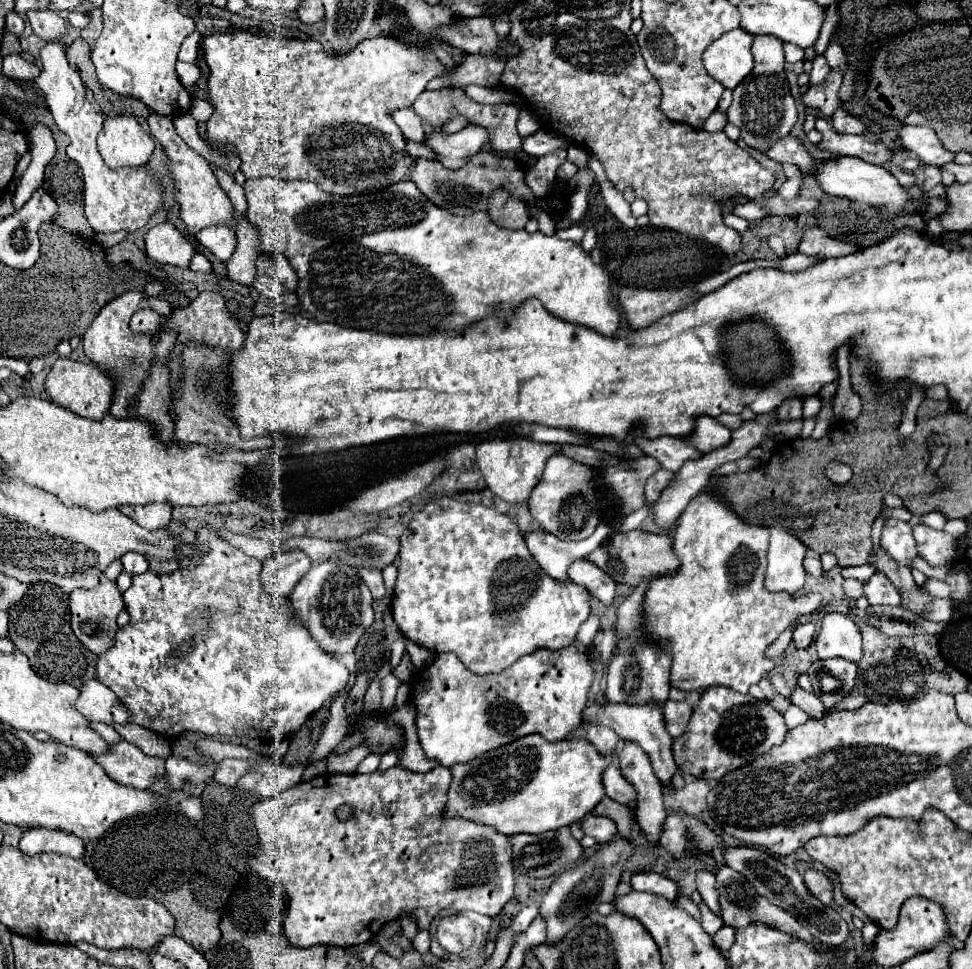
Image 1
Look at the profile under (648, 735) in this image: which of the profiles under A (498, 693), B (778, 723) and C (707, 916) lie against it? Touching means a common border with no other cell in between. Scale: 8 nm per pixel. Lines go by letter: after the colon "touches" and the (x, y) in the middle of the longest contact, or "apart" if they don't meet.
A: touches (581, 720)
B: touches (672, 753)
C: apart

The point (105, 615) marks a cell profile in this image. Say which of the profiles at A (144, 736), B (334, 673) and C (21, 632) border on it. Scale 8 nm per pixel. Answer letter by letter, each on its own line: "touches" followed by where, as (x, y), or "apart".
A: apart
B: touches (112, 645)
C: touches (71, 626)

